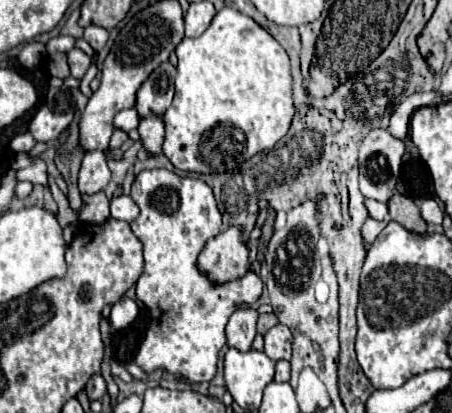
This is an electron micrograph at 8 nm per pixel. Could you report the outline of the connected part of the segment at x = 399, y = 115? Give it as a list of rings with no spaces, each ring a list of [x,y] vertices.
[[[422,92],[422,94],[412,94],[408,96],[392,114],[390,118],[390,126],[388,126],[388,132],[394,136],[394,138],[400,138],[404,140],[408,135],[408,124],[410,124],[410,116],[416,108],[422,108],[422,106],[430,106],[432,104],[434,94],[432,92]]]

